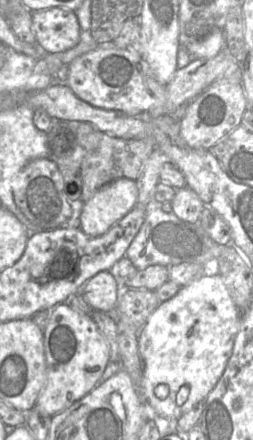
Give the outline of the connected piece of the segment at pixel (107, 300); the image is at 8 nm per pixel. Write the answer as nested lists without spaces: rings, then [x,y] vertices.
[[[102,271],[90,278],[80,293],[93,310],[112,311],[119,296],[119,285],[110,271]]]

